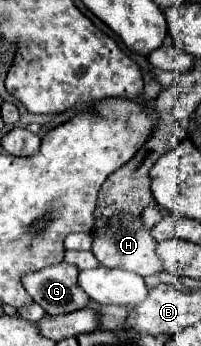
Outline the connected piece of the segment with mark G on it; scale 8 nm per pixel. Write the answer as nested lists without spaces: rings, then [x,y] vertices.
[[[61,262],[21,278],[27,294],[37,302],[45,314],[59,316],[81,310],[89,304],[89,296],[77,284],[77,266]]]

